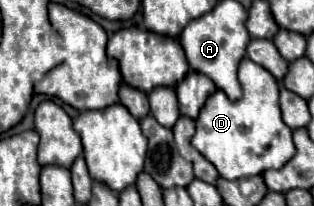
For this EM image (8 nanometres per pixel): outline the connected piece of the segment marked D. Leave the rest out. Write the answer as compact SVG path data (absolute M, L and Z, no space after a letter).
M244 57L240 61L238 79L244 89L244 97L238 103L232 103L224 91L216 91L204 111L196 119L196 133L192 145L216 167L220 177L228 181L248 179L264 173L266 169L280 169L286 161L292 159L296 147L292 143L292 129L282 121L278 95L280 87L274 75L252 59Z

